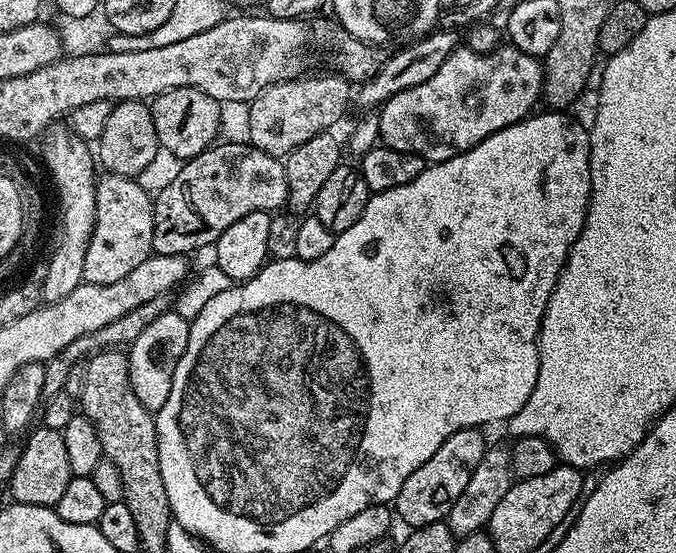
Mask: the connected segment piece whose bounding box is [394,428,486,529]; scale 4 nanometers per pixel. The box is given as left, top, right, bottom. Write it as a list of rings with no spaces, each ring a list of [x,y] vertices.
[[[467,428],[450,434],[440,449],[402,482],[402,490],[398,490],[394,501],[394,512],[408,523],[409,529],[447,521],[454,502],[462,498],[462,490],[466,490],[474,470],[478,470],[478,462],[484,457],[486,441],[482,433],[480,428]]]

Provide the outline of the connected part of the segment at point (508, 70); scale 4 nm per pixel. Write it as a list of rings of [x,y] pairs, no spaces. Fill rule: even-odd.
[[[511,42],[490,53],[476,53],[467,46],[460,46],[450,54],[450,58],[446,58],[446,62],[442,62],[442,66],[438,66],[434,78],[422,82],[422,86],[410,86],[410,90],[402,90],[402,94],[394,94],[379,106],[379,139],[384,146],[418,154],[425,162],[449,160],[478,146],[478,142],[490,138],[490,134],[525,119],[537,107],[535,104],[541,103],[543,91],[543,63],[537,57],[518,50]]]

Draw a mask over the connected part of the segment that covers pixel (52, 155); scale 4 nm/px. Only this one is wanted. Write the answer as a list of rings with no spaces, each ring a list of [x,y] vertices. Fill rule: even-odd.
[[[53,127],[43,137],[44,160],[48,163],[48,172],[56,187],[56,196],[60,199],[60,237],[56,240],[56,249],[48,260],[48,269],[44,272],[44,280],[42,279],[42,296],[49,304],[66,298],[70,290],[84,283],[82,265],[86,263],[86,246],[90,246],[90,234],[94,234],[94,218],[97,214],[98,164],[93,149],[91,152],[88,149],[91,148],[89,141],[78,138],[71,127],[60,127]]]

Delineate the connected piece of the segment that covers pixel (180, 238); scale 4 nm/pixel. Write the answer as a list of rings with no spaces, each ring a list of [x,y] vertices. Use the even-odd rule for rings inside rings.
[[[217,142],[208,148],[202,154],[198,154],[192,160],[185,160],[179,165],[180,169],[176,172],[176,177],[161,190],[155,193],[152,209],[154,210],[154,238],[152,239],[152,250],[158,256],[183,256],[187,257],[188,252],[196,252],[199,248],[215,245],[216,239],[222,234],[222,230],[226,230],[230,226],[234,226],[234,222],[238,222],[238,218],[246,218],[246,214],[254,214],[255,212],[275,213],[277,210],[283,209],[288,203],[288,186],[286,178],[286,170],[284,169],[284,160],[278,156],[271,156],[262,150],[258,150],[250,142],[244,144],[223,144]]]

